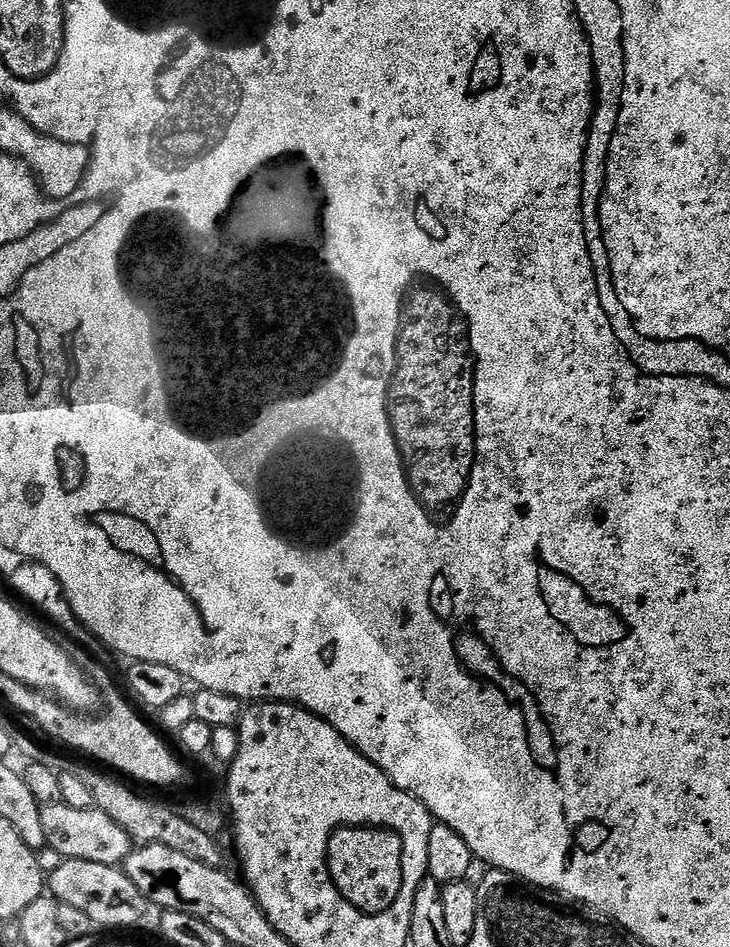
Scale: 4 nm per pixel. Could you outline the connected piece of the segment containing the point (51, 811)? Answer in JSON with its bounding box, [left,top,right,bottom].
[40,802,134,865]

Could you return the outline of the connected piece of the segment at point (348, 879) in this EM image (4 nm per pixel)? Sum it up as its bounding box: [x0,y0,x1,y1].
[328,825,404,914]

